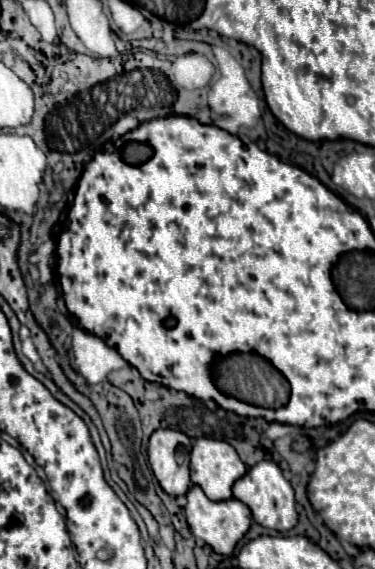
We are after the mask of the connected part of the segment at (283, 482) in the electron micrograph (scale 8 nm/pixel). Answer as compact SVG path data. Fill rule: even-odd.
M262 460L256 466L252 466L242 478L238 478L232 486L232 496L240 502L244 502L250 512L252 518L272 530L278 532L286 532L290 528L296 526L298 522L298 512L296 512L296 500L294 500L294 490L290 486L290 482L284 478L282 470L278 468L278 464L270 462L270 460Z

